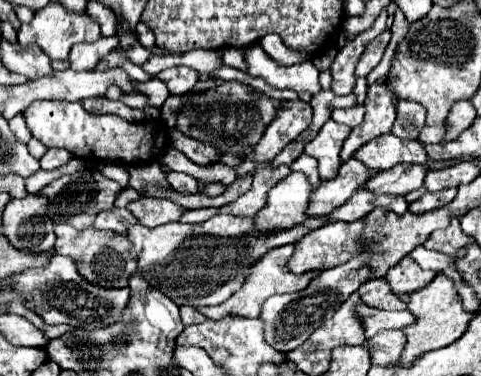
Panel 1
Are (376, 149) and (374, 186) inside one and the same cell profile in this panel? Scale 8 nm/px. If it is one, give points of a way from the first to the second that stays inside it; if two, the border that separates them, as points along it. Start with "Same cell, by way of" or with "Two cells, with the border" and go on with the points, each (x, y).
Two cells, with the border (376, 171), (390, 170), (391, 168), (393, 168), (393, 166), (402, 163), (426, 165)

